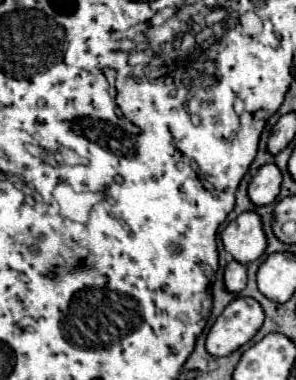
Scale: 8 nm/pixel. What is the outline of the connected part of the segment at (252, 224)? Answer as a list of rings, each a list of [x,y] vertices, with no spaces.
[[[242,213],[222,231],[224,249],[238,261],[250,263],[256,261],[266,249],[266,237],[262,229],[262,221],[256,213]]]

